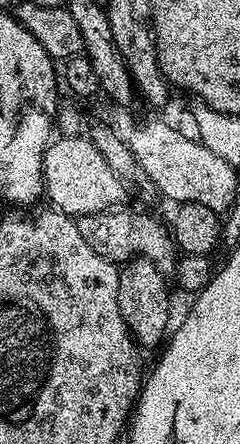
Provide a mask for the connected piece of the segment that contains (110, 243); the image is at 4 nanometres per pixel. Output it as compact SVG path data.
M117 205L110 211L79 216L76 219L78 233L82 233L86 245L90 245L94 253L106 257L114 264L123 265L137 256L144 256L155 263L165 277L171 276L175 272L178 258L178 248L172 238L171 230L165 224L163 227L150 216L139 215L138 212L124 206Z

